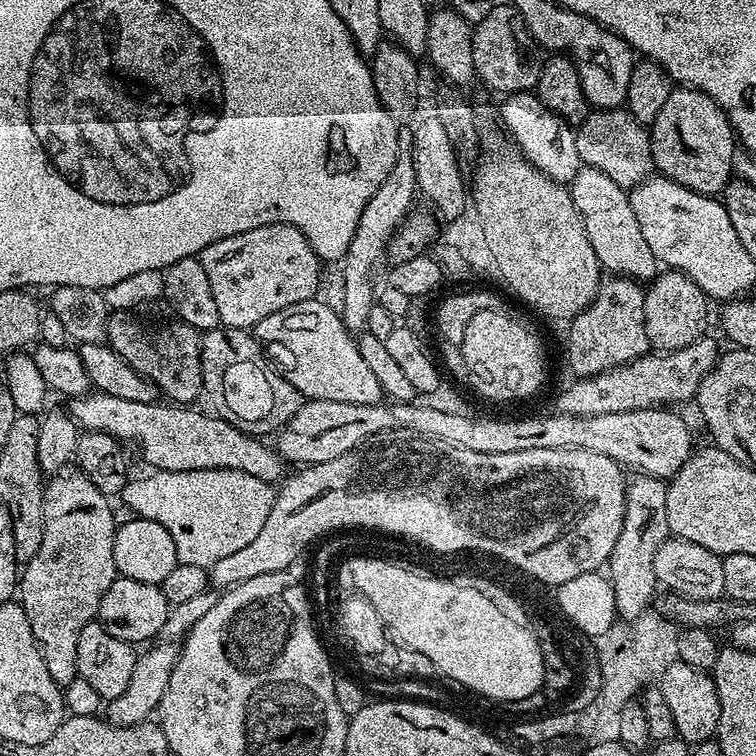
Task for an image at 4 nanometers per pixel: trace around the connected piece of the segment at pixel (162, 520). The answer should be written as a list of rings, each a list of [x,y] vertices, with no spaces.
[[[219,468],[218,470],[186,470],[185,472],[151,473],[153,476],[144,476],[141,480],[133,479],[122,493],[122,499],[128,503],[129,513],[135,514],[141,520],[158,522],[170,530],[176,547],[176,559],[179,563],[190,566],[202,566],[211,569],[214,562],[234,554],[254,538],[262,526],[266,526],[266,518],[270,518],[270,510],[276,501],[276,492],[273,485],[266,480],[260,480],[252,473],[242,470]]]

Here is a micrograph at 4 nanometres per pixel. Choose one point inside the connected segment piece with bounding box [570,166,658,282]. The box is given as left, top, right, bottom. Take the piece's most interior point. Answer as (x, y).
(607, 214)

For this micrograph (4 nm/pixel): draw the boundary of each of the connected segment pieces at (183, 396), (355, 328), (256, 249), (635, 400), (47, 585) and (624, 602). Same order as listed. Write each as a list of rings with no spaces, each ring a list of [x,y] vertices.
[[[131,311],[112,312],[107,322],[107,343],[124,361],[151,381],[173,403],[190,404],[203,391],[201,366],[201,333],[188,323],[170,320],[158,326],[147,326]]]
[[[408,196],[408,200],[375,200],[370,198],[359,216],[354,238],[347,248],[342,261],[342,306],[340,313],[344,325],[353,334],[367,329],[370,310],[376,303],[376,287],[372,284],[372,276],[381,262],[385,261],[389,241],[399,228],[401,222],[410,213],[416,200]]]
[[[267,224],[222,238],[206,246],[198,258],[210,278],[220,323],[226,328],[255,329],[262,318],[319,293],[322,261],[302,230],[289,224]]]
[[[703,338],[690,343],[673,352],[649,351],[648,355],[640,356],[637,360],[630,361],[617,368],[606,370],[597,376],[582,376],[573,379],[569,388],[560,392],[560,397],[554,405],[555,411],[571,416],[593,416],[594,414],[622,414],[630,410],[642,410],[643,408],[654,408],[657,406],[680,406],[683,400],[691,401],[695,397],[702,378],[715,366],[718,359],[716,344],[709,338]]]
[[[80,472],[70,473],[65,473],[64,478],[63,476],[51,477],[49,479],[51,481],[47,481],[45,485],[42,546],[39,547],[34,558],[27,561],[18,582],[20,603],[26,610],[31,630],[35,634],[43,660],[50,672],[50,678],[53,678],[55,684],[61,688],[69,685],[79,675],[78,638],[81,637],[85,626],[93,623],[99,615],[101,600],[118,575],[113,550],[118,520],[114,518],[110,506],[111,499],[98,490],[88,476]]]
[[[633,471],[625,479],[622,534],[618,534],[618,542],[614,542],[614,550],[606,565],[606,575],[614,590],[616,614],[621,621],[637,620],[643,612],[649,611],[652,595],[653,600],[657,595],[658,585],[652,563],[658,546],[662,546],[662,542],[670,536],[666,518],[667,493],[668,485],[661,477]]]

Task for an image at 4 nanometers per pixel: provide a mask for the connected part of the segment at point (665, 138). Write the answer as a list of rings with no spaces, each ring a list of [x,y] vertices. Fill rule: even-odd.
[[[687,86],[673,87],[658,118],[650,125],[650,135],[652,162],[659,175],[711,197],[723,193],[724,187],[733,179],[738,137],[728,121],[727,112],[705,92]]]

